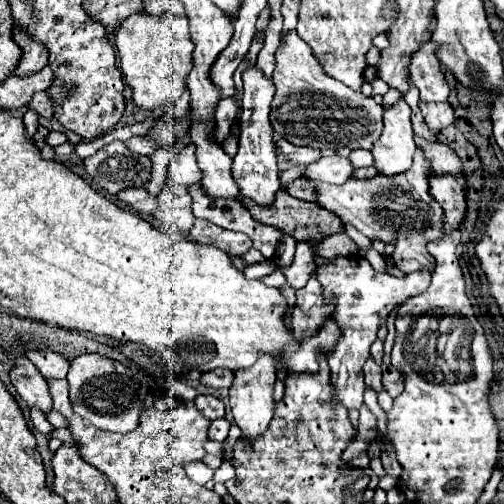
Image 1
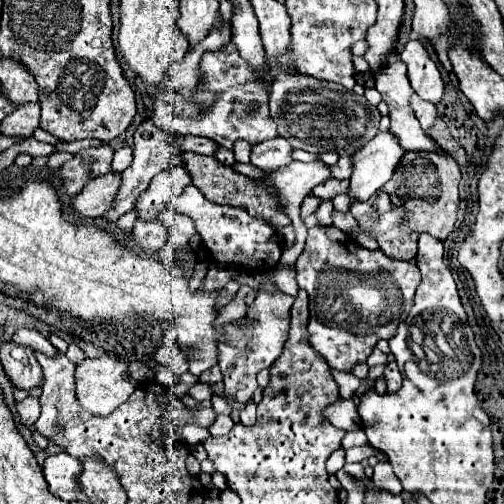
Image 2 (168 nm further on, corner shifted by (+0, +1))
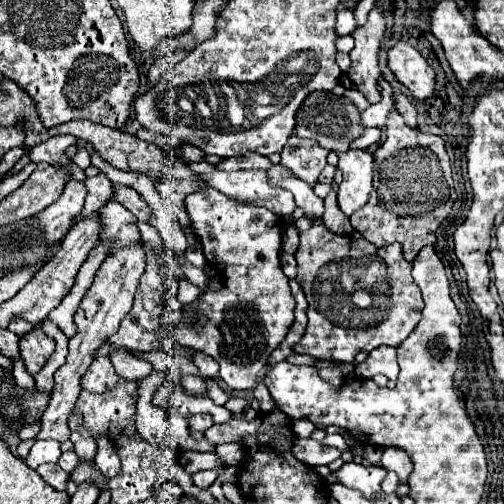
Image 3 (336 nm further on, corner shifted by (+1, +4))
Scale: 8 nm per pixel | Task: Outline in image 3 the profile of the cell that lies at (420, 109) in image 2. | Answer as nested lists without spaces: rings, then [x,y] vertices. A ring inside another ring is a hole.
[[[393,93],[391,99],[393,99],[395,111],[399,111],[401,117],[405,119],[405,123],[415,129],[415,127],[417,127],[417,109],[415,109],[415,105],[413,105],[413,99],[411,99],[411,97],[405,97],[405,95],[401,95],[401,93]]]

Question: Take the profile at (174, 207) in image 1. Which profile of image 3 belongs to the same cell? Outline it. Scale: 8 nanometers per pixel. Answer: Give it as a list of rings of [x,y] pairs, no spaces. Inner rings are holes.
[[[141,243],[109,255],[103,261],[103,265],[99,267],[91,289],[85,293],[85,297],[83,297],[77,313],[75,313],[77,335],[69,339],[69,355],[67,355],[65,365],[55,371],[53,397],[51,397],[47,411],[43,413],[41,429],[39,429],[35,439],[55,439],[59,443],[69,439],[67,415],[73,411],[75,401],[83,389],[81,377],[93,361],[93,351],[97,351],[107,341],[107,337],[119,329],[121,319],[131,311],[133,295],[135,295],[135,289],[137,289],[137,283],[139,283],[139,277],[143,271],[145,271],[145,251],[143,251]]]

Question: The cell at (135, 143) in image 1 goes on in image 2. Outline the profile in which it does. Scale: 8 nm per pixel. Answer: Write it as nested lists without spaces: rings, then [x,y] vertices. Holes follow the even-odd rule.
[[[122,146],[116,150],[114,160],[112,160],[112,172],[122,172],[130,166],[132,162],[132,148],[130,146]]]

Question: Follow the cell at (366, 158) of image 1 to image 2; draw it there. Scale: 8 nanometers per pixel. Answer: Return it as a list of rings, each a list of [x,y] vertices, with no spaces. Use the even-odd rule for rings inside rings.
[[[340,156],[338,164],[332,166],[332,174],[334,174],[334,178],[338,178],[338,180],[350,178],[350,174],[352,174],[352,156]]]

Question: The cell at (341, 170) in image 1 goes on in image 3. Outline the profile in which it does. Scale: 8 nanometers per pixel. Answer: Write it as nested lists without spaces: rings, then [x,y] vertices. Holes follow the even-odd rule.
[[[211,171],[197,175],[209,187],[227,195],[229,199],[239,199],[247,205],[261,205],[275,211],[279,217],[285,217],[295,211],[295,201],[291,193],[283,189],[269,187],[267,171]]]

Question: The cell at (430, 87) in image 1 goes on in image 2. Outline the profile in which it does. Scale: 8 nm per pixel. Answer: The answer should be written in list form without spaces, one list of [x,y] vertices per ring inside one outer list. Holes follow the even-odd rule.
[[[408,40],[402,50],[402,60],[408,66],[408,80],[414,92],[432,104],[438,104],[444,96],[444,82],[438,66],[424,54],[420,40]]]

